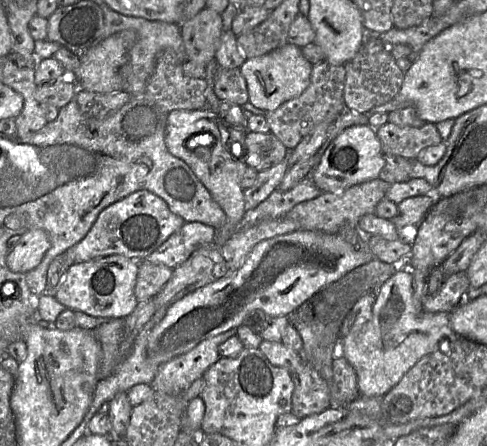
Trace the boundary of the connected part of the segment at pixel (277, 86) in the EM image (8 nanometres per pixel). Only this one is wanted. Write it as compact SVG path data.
M287 42L265 55L245 59L240 71L246 80L249 102L259 109L272 111L306 90L310 84L312 67L313 64L303 56L301 48Z

